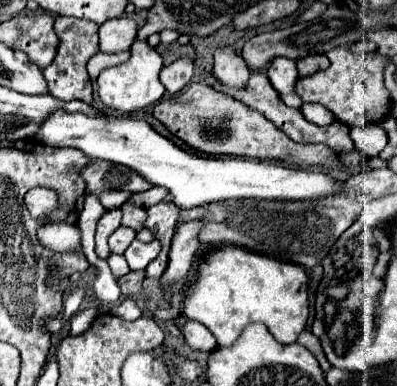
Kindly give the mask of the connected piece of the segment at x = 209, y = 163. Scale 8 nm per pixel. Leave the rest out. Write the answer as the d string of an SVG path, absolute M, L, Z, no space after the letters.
M57 109L39 125L37 139L51 147L75 147L91 159L125 165L143 175L149 183L165 187L171 193L173 203L181 209L191 209L211 201L247 197L301 201L327 197L341 189L339 181L319 171L291 169L267 161L197 157L161 137L155 129L151 129L147 121L131 117L89 117L85 113L67 113L63 109Z

